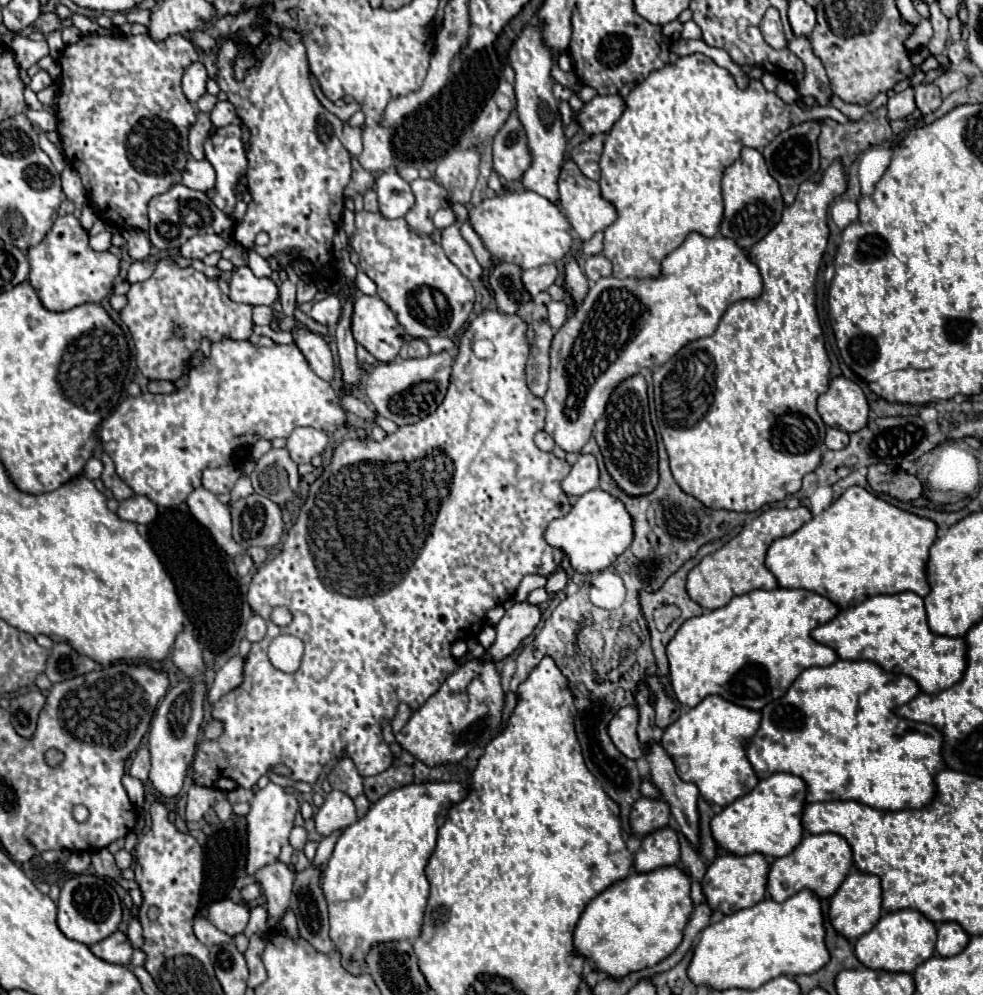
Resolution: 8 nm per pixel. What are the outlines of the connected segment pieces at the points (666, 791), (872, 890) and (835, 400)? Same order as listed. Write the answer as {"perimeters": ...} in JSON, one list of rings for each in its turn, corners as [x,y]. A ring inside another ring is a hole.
{"perimeters":[[[[652,746],[648,752],[650,762],[650,774],[662,796],[670,802],[670,810],[674,816],[674,822],[678,824],[680,832],[686,836],[686,840],[692,846],[698,846],[700,842],[700,812],[698,812],[698,788],[692,782],[680,780],[680,776],[674,770],[672,758],[666,754],[664,748]]],[[[852,870],[830,902],[830,922],[832,922],[832,926],[838,930],[838,934],[842,934],[844,938],[854,942],[858,936],[872,930],[880,916],[882,916],[880,878],[874,876],[874,874],[864,874],[860,870]]],[[[844,376],[834,378],[828,392],[818,398],[818,414],[824,424],[846,434],[862,430],[868,422],[868,412],[868,400],[862,388]]]]}

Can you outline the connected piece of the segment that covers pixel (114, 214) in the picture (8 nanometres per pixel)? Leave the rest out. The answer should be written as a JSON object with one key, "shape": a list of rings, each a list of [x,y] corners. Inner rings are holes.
{"shape":[[[118,34],[118,36],[82,36],[76,44],[68,44],[60,56],[60,68],[62,68],[62,88],[60,88],[60,96],[58,96],[58,112],[56,112],[56,120],[58,120],[58,132],[62,136],[62,150],[64,156],[68,160],[68,164],[72,164],[76,168],[76,172],[82,178],[82,184],[88,192],[88,202],[92,206],[92,210],[98,214],[98,218],[102,218],[108,224],[120,226],[124,230],[148,230],[148,202],[166,192],[170,186],[178,184],[182,180],[186,162],[190,158],[188,152],[188,132],[190,126],[196,122],[196,108],[188,102],[188,98],[182,94],[180,88],[180,80],[186,72],[186,68],[194,62],[198,62],[198,52],[192,46],[190,40],[186,40],[180,34],[168,36],[162,42],[154,42],[148,34],[138,34],[138,36],[126,36],[126,34]]]}

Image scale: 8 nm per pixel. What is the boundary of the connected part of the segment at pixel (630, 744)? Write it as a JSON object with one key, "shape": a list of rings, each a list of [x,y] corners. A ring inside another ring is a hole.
{"shape":[[[626,706],[618,710],[618,714],[612,718],[608,726],[608,734],[614,742],[614,746],[630,760],[638,760],[644,756],[644,750],[638,742],[638,708]]]}

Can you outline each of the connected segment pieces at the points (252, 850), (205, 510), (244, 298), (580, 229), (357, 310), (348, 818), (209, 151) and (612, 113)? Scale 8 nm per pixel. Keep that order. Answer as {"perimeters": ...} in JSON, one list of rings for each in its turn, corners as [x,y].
{"perimeters":[[[[268,782],[266,788],[258,788],[254,792],[254,798],[250,802],[250,812],[246,816],[248,820],[248,864],[246,864],[248,874],[252,874],[254,870],[278,858],[280,848],[288,842],[288,834],[294,826],[294,816],[298,808],[300,808],[298,798],[294,794],[288,794],[282,786],[274,782]]],[[[196,488],[188,500],[186,500],[190,512],[194,514],[194,518],[204,524],[212,538],[216,540],[216,544],[230,556],[230,558],[240,558],[246,554],[246,550],[232,538],[232,518],[230,518],[230,508],[222,502],[218,502],[218,498],[208,492],[206,488]]],[[[248,266],[234,268],[230,278],[230,300],[250,306],[272,306],[278,300],[278,286],[270,278],[256,278]]],[[[572,160],[564,162],[560,180],[558,180],[558,188],[560,188],[560,208],[566,214],[566,218],[570,220],[572,228],[576,230],[576,234],[582,242],[590,240],[596,232],[606,230],[616,220],[616,210],[614,210],[614,206],[610,206],[610,202],[606,202],[600,196],[600,186],[596,182],[590,182],[590,178],[586,178]]],[[[356,296],[352,314],[352,332],[378,362],[396,360],[404,344],[404,328],[392,310],[376,296]]],[[[332,790],[324,794],[324,804],[314,816],[314,822],[320,836],[328,836],[334,830],[342,830],[350,826],[352,822],[356,822],[356,808],[352,798],[340,790]]],[[[230,124],[214,130],[204,144],[204,152],[216,170],[216,186],[208,196],[222,212],[232,214],[236,204],[234,186],[240,176],[240,128]]],[[[618,94],[612,96],[596,96],[590,100],[590,104],[584,104],[584,108],[578,114],[580,128],[586,134],[600,134],[610,132],[614,122],[622,116],[626,108],[626,100]]]]}

